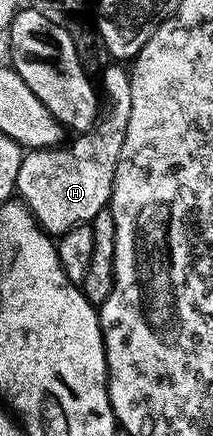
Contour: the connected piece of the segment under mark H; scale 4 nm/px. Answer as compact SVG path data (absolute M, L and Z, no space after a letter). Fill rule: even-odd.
M94 131L86 135L73 151L67 145L56 147L36 147L27 150L20 161L20 173L16 173L16 195L29 207L37 226L47 235L57 237L68 229L79 227L81 223L93 224L94 218L100 212L107 210L110 198L114 192L114 178L118 172L118 163L122 160L123 132Z

